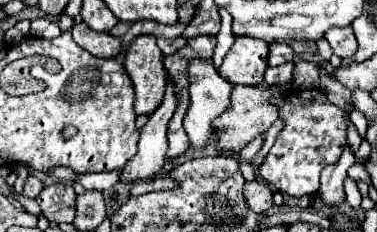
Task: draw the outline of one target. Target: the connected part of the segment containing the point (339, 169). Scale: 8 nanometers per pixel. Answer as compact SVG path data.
M346 143L342 149L342 155L338 157L338 163L328 165L322 171L322 185L320 185L320 195L324 203L328 205L338 205L344 201L344 181L346 181L346 171L354 165L356 157L350 145Z

